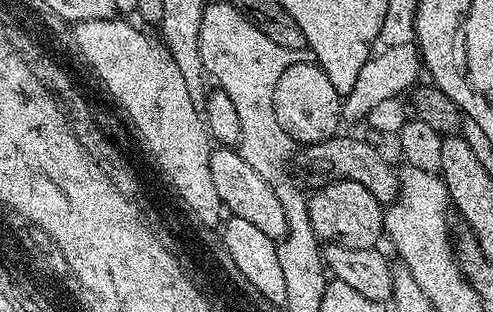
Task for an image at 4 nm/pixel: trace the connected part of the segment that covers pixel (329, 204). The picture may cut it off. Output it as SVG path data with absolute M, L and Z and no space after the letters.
M335 180L334 183L315 190L316 193L308 196L308 213L310 226L314 226L321 241L354 250L366 250L379 245L379 240L385 235L385 209L378 202L378 198L374 198L374 194L366 190L366 186L358 186L358 182L349 180Z

